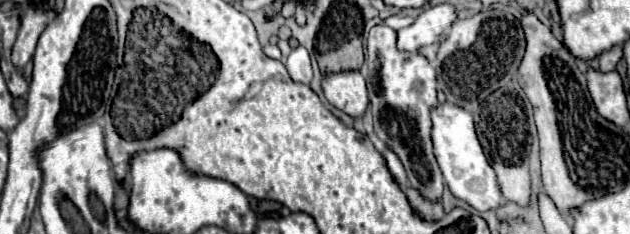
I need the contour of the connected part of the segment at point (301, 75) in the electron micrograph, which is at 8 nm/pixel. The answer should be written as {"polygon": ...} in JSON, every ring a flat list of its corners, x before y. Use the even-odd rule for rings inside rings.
{"polygon":[[297,47,291,51,287,63,285,63,291,79,295,83,305,83,309,85,313,79,313,71,311,71,311,61,309,61,309,53,305,47]]}

